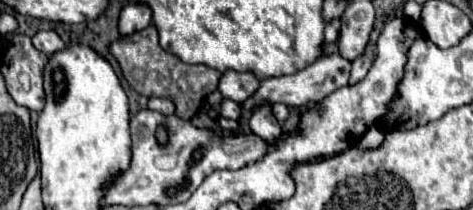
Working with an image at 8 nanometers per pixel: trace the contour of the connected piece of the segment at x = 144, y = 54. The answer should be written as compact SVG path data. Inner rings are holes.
M148 25L146 29L132 35L122 35L118 41L112 41L108 45L108 51L118 61L124 79L134 91L146 97L172 99L176 105L174 115L186 121L190 121L198 113L204 97L210 95L220 81L220 71L210 69L206 65L188 65L176 55L164 51L158 43L158 31L154 25Z

